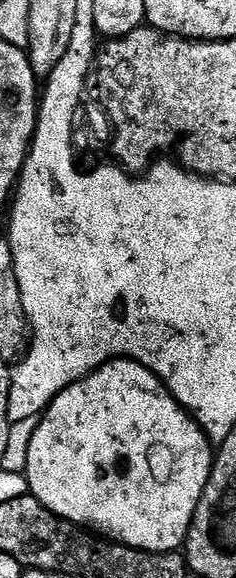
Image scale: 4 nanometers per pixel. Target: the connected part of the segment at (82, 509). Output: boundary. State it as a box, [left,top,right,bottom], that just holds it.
[23,357,214,553]

